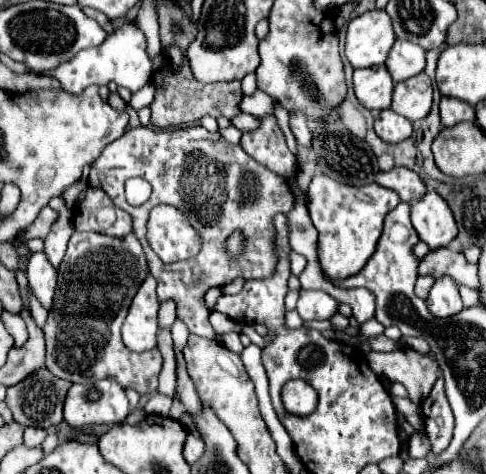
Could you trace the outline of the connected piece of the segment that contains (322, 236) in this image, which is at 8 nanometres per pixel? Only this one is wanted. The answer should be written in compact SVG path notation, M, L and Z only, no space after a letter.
M317 173L307 189L307 209L315 229L319 231L319 263L329 279L347 279L365 267L369 257L375 253L385 215L395 209L399 201L399 195L377 183L353 187Z

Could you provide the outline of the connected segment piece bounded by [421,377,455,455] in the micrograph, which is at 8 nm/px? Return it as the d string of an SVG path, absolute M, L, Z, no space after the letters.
M439 377L429 393L429 397L421 403L425 415L423 415L423 421L425 421L425 433L429 435L431 439L431 445L433 445L433 453L441 453L447 449L447 445L451 443L451 437L453 437L453 415L451 415L451 407L447 403L447 397L445 397L445 387L443 387L443 377Z

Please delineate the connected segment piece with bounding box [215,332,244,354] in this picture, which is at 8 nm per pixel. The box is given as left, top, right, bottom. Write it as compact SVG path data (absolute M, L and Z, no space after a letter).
M235 332L226 333L223 335L217 335L215 337L223 346L225 346L230 351L240 354L243 351L244 346L239 341L239 334Z

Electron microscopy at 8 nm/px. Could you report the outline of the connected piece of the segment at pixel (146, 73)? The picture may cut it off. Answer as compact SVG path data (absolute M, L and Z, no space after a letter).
M125 23L113 35L109 35L101 47L83 49L79 55L75 55L75 59L59 65L55 71L47 71L45 75L55 77L71 95L81 95L89 85L107 85L109 81L115 81L119 87L127 87L131 93L137 93L151 79L151 71L153 69L145 53L143 33L131 23Z

